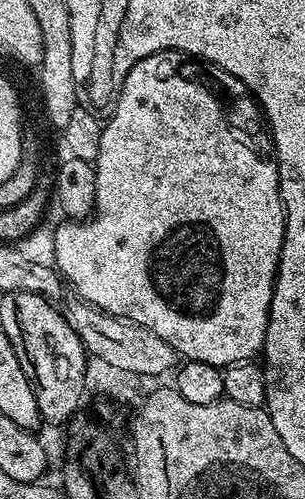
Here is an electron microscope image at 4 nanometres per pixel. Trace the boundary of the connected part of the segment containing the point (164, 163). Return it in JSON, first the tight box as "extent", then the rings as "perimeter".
{"extent":[54,49,287,367],"perimeter":[[[163,49],[160,53],[143,57],[125,75],[123,85],[118,89],[115,110],[107,117],[99,135],[99,150],[93,163],[97,179],[95,211],[82,221],[64,220],[64,225],[55,233],[54,268],[70,288],[71,285],[75,288],[74,296],[78,300],[87,301],[112,317],[122,317],[124,321],[145,327],[153,331],[153,335],[161,335],[161,339],[165,339],[180,358],[220,367],[249,361],[262,354],[275,290],[275,274],[279,271],[279,256],[287,235],[287,219],[283,215],[283,200],[279,194],[275,142],[255,98],[244,95],[246,93],[245,83],[233,75],[223,69],[208,67],[202,60],[177,49]]]}

